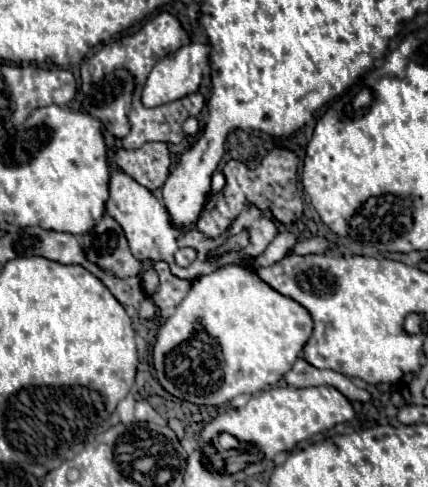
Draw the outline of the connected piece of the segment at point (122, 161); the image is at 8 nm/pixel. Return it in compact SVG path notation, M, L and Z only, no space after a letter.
M150 142L138 150L118 150L116 164L148 190L164 184L170 170L170 152L164 142Z

